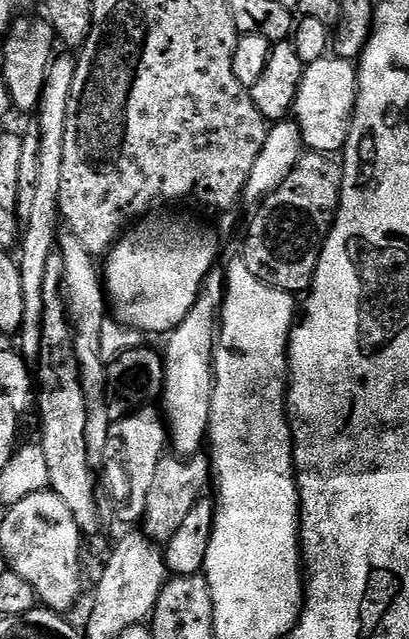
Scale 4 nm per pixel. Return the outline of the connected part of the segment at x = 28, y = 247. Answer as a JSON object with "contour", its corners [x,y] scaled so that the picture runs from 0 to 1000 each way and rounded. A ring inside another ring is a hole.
{"contour":[[[137,86],[115,106],[110,135],[100,141],[100,153],[90,171],[90,199],[100,216],[100,261],[90,277],[90,305],[81,315],[78,340],[61,346],[51,363],[51,390],[56,401],[44,402],[51,423],[51,454],[61,459],[61,491],[56,512],[42,521],[44,543],[68,567],[93,565],[100,554],[105,523],[105,487],[110,485],[110,423],[120,416],[120,404],[137,393],[147,374],[149,340],[144,336],[144,299],[149,297],[149,254],[159,241],[159,197],[169,178],[169,153],[178,147],[186,89]]]}

